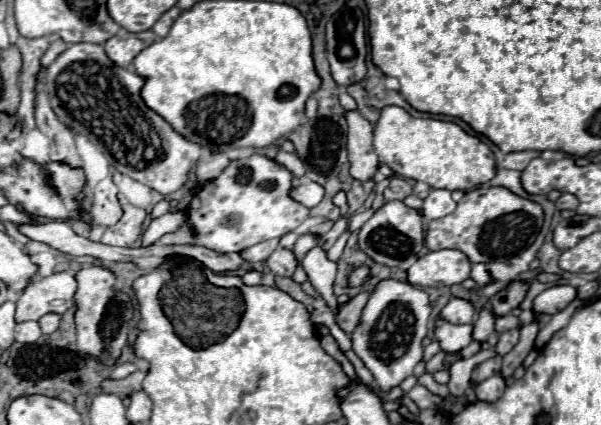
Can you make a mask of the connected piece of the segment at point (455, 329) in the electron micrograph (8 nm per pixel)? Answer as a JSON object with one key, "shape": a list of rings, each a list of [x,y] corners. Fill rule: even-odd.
{"shape":[[[445,320],[435,322],[435,340],[439,342],[441,350],[447,354],[457,354],[465,346],[471,344],[473,336],[469,330],[471,326],[459,326],[459,324],[449,324]]]}

